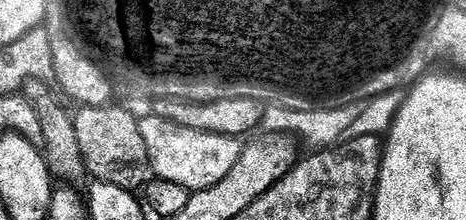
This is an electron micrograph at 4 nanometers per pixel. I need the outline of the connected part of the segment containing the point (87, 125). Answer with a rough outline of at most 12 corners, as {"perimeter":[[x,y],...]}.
{"perimeter":[[116,103],[74,114],[88,178],[152,180],[140,118]]}

